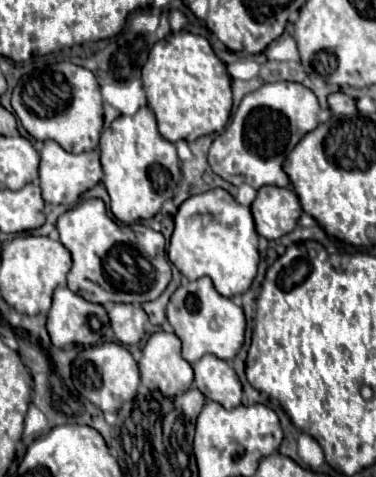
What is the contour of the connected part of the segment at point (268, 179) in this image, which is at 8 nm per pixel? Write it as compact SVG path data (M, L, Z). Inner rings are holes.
M272 82L246 94L234 112L222 136L216 136L210 152L210 168L234 186L250 184L256 190L262 186L290 188L290 178L282 170L282 162L298 144L298 140L318 126L318 100L312 90L298 82Z

